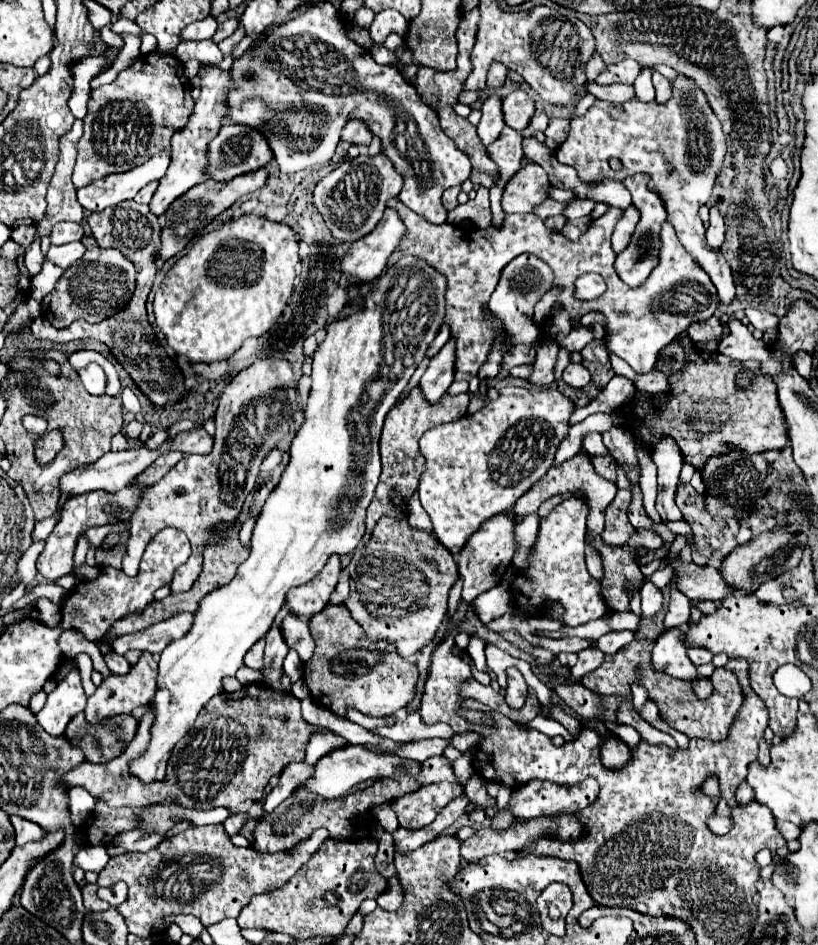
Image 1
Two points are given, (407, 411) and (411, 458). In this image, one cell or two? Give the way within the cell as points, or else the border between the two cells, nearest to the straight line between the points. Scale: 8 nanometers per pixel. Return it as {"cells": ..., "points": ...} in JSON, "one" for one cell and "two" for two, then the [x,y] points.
{"cells":"one","points":[[407,435]]}

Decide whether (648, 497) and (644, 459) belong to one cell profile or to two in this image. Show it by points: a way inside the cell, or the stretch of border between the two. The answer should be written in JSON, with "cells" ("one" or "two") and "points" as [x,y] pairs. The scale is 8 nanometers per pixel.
{"cells":"one","points":[[648,478]]}

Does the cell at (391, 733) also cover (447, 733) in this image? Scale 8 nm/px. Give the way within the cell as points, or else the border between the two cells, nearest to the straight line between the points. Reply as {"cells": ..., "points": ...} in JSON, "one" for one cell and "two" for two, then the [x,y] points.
{"cells":"one","points":[[419,731]]}

